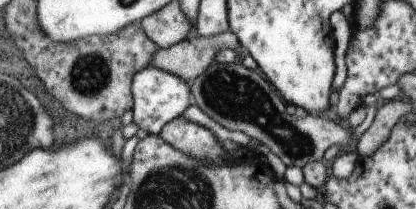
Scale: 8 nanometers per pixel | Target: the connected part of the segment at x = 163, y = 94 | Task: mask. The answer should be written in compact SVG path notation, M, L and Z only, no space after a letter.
M151 65L145 66L132 75L130 94L132 95L132 121L138 129L148 134L159 133L170 119L181 116L183 111L193 104L188 83Z

